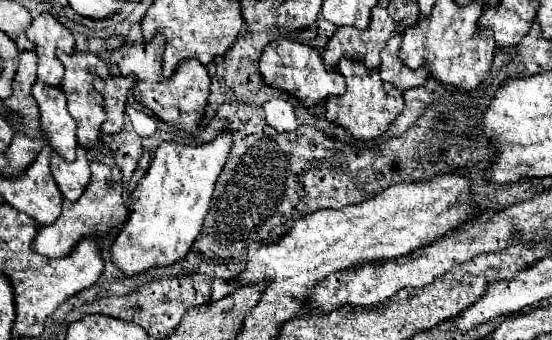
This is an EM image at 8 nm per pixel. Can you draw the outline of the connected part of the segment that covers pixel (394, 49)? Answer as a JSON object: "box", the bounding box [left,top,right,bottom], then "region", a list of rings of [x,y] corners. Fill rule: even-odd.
{"box":[378,35,428,91],"region":[[[398,35],[398,37],[392,37],[386,43],[386,47],[382,49],[382,53],[380,53],[382,63],[378,67],[382,81],[400,89],[400,91],[406,91],[406,89],[416,87],[416,85],[424,85],[428,79],[428,71],[424,67],[420,67],[420,69],[406,67],[398,55],[400,45],[402,45],[402,37]]]}

